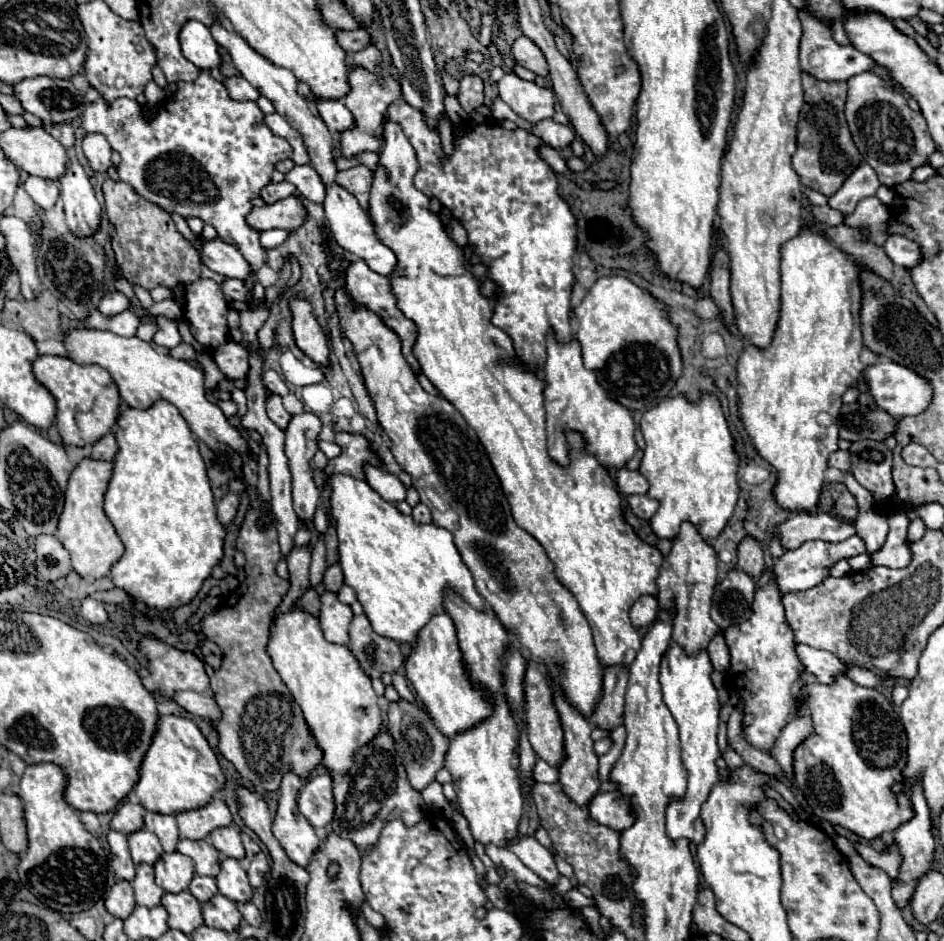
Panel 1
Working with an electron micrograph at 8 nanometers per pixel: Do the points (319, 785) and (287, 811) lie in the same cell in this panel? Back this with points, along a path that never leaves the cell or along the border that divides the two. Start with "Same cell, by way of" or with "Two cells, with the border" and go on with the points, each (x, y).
Two cells, with the border (305, 780), (304, 787), (299, 791), (297, 799), (298, 810), (306, 816), (310, 824), (314, 825), (316, 835), (320, 840), (319, 846)

